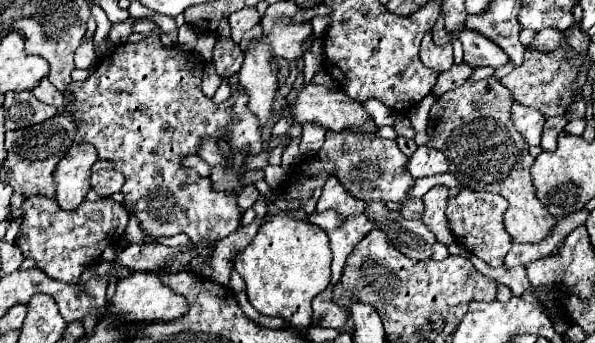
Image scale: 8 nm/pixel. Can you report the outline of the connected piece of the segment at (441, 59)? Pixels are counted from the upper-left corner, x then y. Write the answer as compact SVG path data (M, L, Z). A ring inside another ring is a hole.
M431 32L425 34L423 42L421 42L421 50L419 50L421 62L437 72L445 72L453 66L453 46L445 44L445 46L437 46L431 40Z

